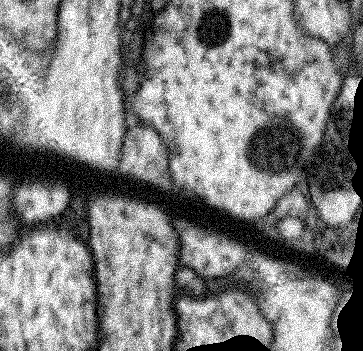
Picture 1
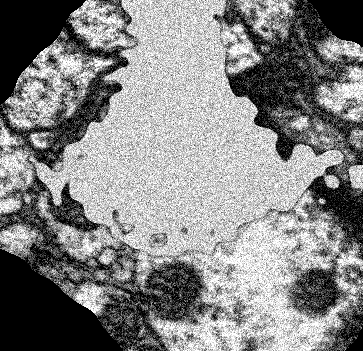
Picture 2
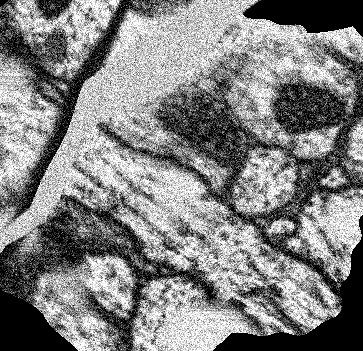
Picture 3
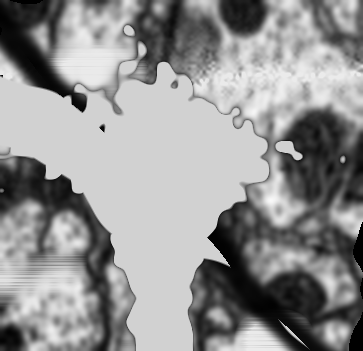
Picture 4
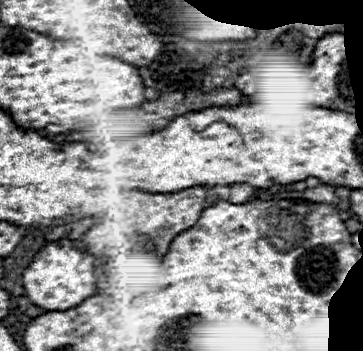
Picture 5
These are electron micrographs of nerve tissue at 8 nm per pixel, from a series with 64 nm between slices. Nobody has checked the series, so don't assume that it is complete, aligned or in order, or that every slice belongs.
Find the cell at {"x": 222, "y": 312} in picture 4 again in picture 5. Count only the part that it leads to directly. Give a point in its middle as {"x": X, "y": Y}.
{"x": 6, "y": 236}

